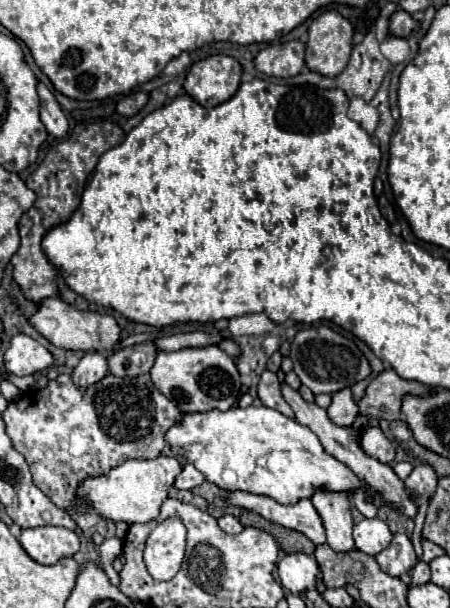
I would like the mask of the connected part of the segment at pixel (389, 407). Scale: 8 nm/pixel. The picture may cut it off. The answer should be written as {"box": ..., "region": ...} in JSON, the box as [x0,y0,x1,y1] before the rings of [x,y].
{"box":[356,368,428,422],"region":[[[388,368],[368,384],[364,396],[356,402],[358,414],[366,416],[370,422],[398,420],[402,398],[406,394],[426,396],[428,388],[420,382],[404,380],[392,368]]]}

